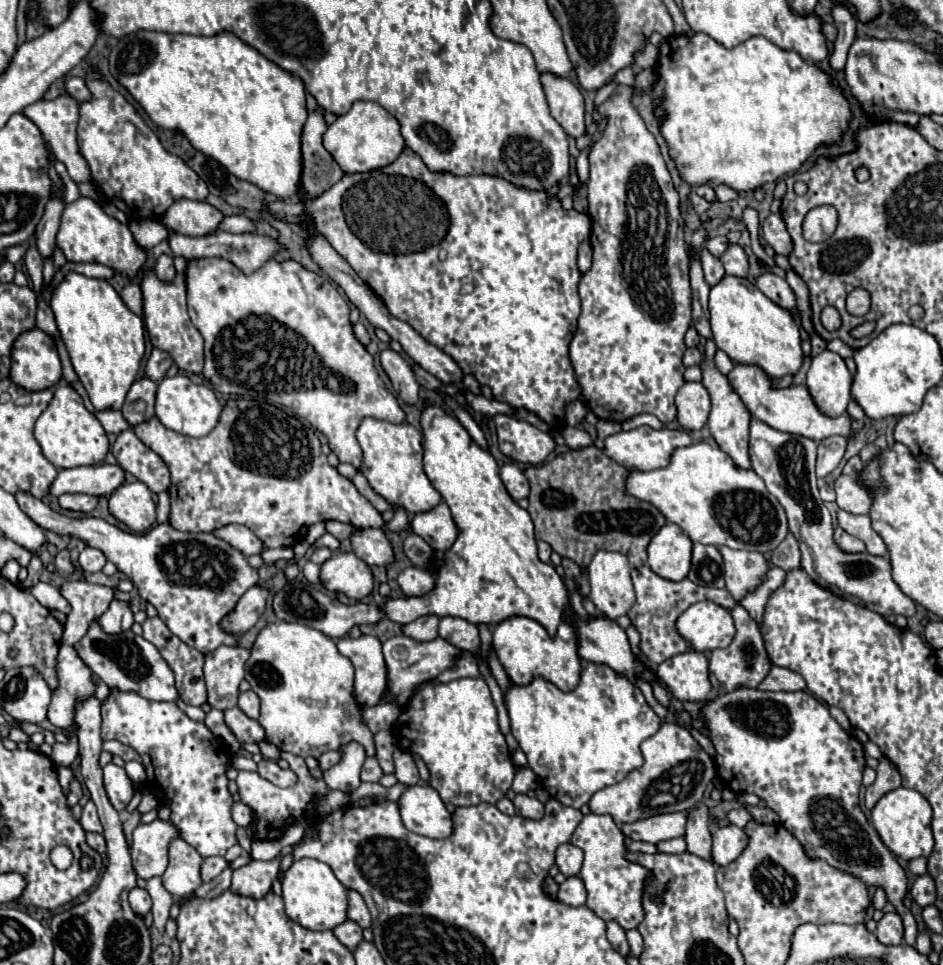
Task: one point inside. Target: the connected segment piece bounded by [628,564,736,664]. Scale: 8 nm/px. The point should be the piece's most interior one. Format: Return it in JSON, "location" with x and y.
{"location":[659,602]}

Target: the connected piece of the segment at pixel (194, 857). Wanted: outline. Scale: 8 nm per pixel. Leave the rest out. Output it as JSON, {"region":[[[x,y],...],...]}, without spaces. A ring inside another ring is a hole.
{"region":[[[176,838],[170,844],[170,864],[166,872],[162,874],[164,888],[174,898],[192,894],[202,884],[200,864],[202,864],[200,854],[190,844],[186,844],[182,838]]]}

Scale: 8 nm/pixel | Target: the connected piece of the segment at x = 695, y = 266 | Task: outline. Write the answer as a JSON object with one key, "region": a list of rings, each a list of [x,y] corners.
{"region":[[[698,250],[692,252],[692,262],[690,262],[690,284],[692,284],[692,318],[696,332],[710,340],[712,338],[712,330],[708,324],[708,292],[710,286],[704,280],[702,268],[700,268],[700,260],[698,260]]]}

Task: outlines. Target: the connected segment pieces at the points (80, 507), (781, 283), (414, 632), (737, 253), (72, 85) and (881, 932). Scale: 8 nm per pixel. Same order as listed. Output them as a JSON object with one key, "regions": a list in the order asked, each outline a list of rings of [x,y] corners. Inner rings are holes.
{"regions":[[[[62,494],[58,498],[60,506],[64,510],[74,510],[74,512],[90,512],[92,508],[88,506],[96,506],[98,498],[96,496],[88,496],[88,494]]],[[[764,272],[764,274],[760,274],[760,276],[756,278],[756,286],[758,286],[772,302],[776,302],[778,306],[782,306],[782,308],[786,308],[786,310],[796,308],[796,296],[794,296],[794,292],[790,290],[790,286],[788,286],[788,282],[786,282],[784,278],[780,278],[780,276],[772,274],[772,272]]],[[[426,614],[426,616],[416,618],[414,622],[406,624],[404,626],[404,634],[412,636],[414,640],[420,640],[420,642],[434,640],[438,636],[438,622],[440,622],[440,616]]],[[[732,244],[720,260],[724,264],[726,274],[732,274],[732,276],[746,276],[748,274],[748,256],[746,256],[742,246]]],[[[70,78],[68,84],[66,84],[66,92],[68,92],[72,98],[76,98],[78,102],[86,102],[86,100],[92,98],[92,94],[90,94],[84,78]]],[[[888,912],[882,916],[878,922],[876,938],[886,944],[886,946],[896,946],[904,940],[904,928],[902,928],[902,918],[896,912]]]]}

